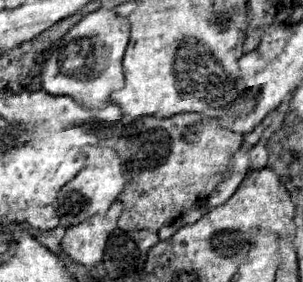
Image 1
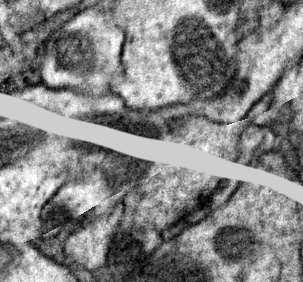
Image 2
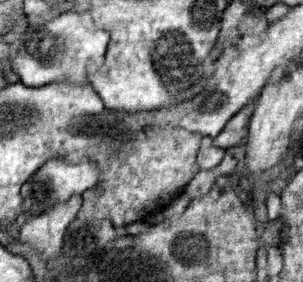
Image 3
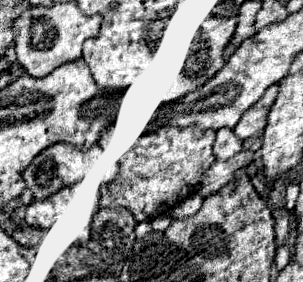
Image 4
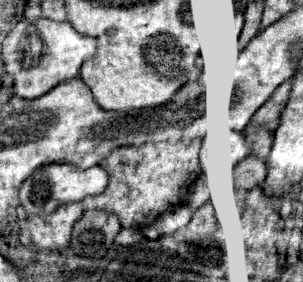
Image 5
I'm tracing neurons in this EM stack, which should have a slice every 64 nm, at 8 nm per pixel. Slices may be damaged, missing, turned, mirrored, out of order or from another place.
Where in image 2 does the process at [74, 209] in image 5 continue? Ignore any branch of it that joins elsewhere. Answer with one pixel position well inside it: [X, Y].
[90, 247]

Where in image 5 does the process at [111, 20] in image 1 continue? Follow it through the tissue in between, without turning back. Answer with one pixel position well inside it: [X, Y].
[41, 54]

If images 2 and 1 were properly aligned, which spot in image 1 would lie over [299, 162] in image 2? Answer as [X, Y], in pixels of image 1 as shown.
[291, 182]

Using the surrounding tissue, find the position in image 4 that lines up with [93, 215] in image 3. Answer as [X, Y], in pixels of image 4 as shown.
[115, 212]

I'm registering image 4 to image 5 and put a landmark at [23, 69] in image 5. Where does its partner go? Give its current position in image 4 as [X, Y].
[31, 50]

